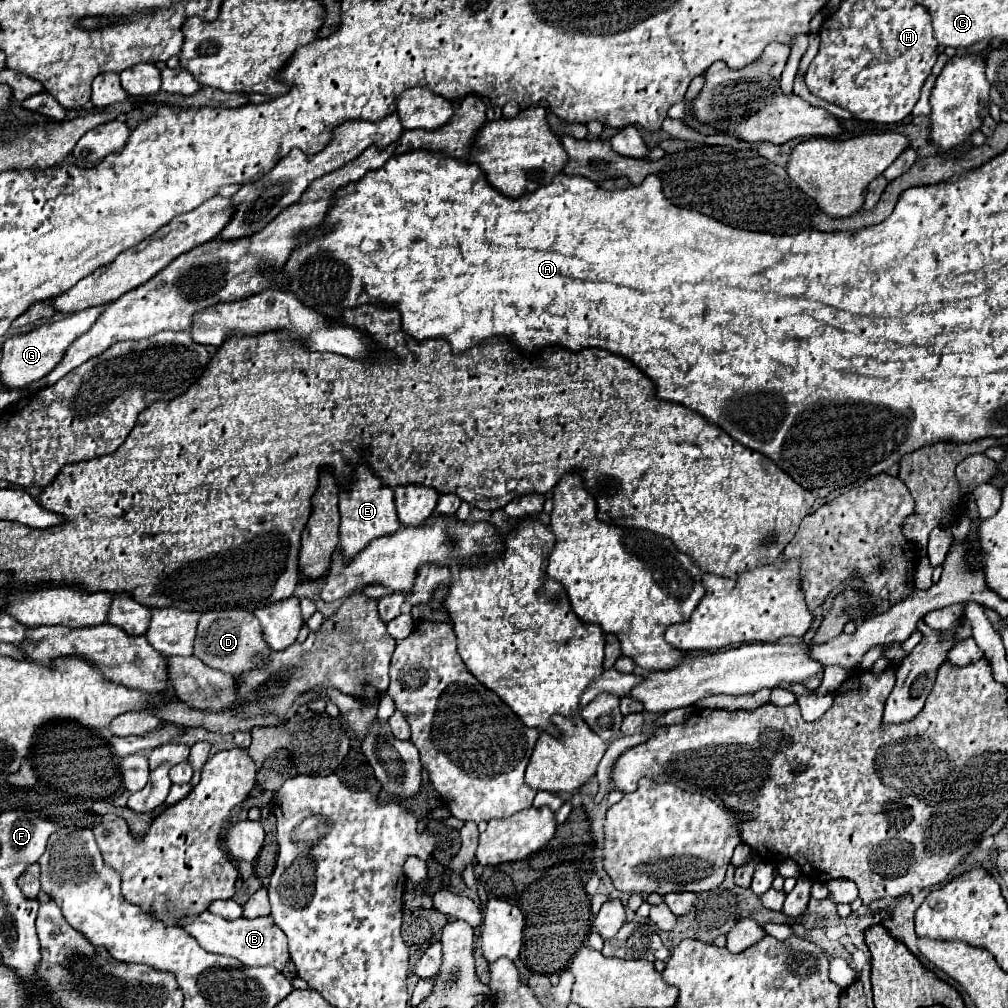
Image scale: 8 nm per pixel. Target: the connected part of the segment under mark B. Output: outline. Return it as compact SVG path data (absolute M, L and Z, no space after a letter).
M203 911L197 917L185 917L181 919L183 929L195 937L205 951L219 953L219 955L229 955L239 959L241 963L249 967L275 967L283 969L289 961L289 949L287 949L287 939L285 933L273 923L273 917L261 917L261 919L237 919L237 921L227 921L219 915L213 915L211 911Z

